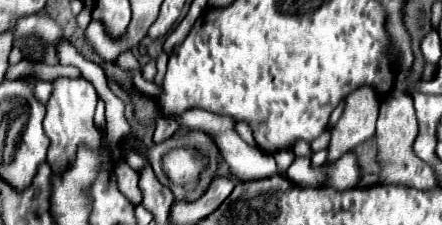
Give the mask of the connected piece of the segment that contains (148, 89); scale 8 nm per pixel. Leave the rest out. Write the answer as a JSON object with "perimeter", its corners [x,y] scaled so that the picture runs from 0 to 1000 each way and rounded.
{"perimeter":[[[296,316],[299,360],[303,382],[326,413],[326,422],[335,422],[337,431],[362,431],[367,413],[367,391],[353,382],[346,364],[337,364],[328,356],[321,338],[319,316]]]}

